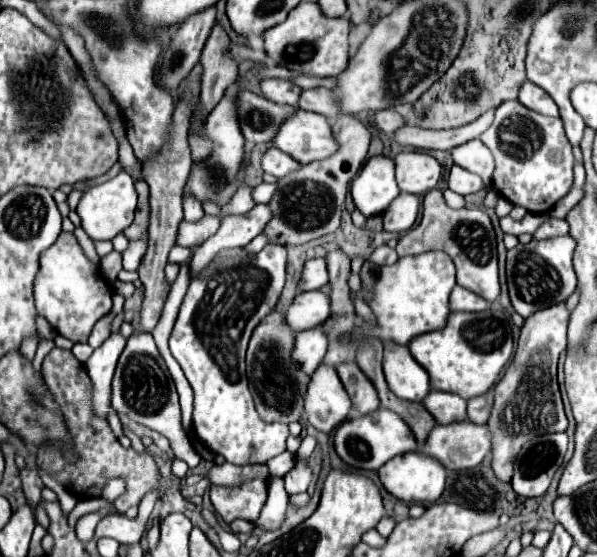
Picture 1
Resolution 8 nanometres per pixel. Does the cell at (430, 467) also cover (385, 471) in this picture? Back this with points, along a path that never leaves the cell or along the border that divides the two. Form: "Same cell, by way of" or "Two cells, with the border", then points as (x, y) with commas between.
Same cell, by way of (407, 478)

